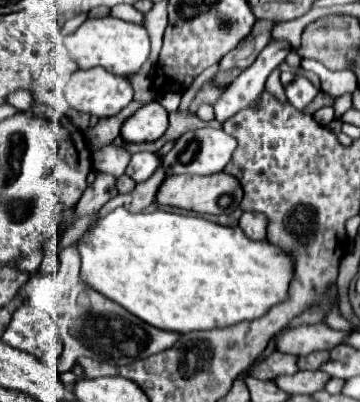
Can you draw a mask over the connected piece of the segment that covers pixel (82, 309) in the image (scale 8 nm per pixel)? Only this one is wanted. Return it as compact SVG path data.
M73 242L59 254L59 269L52 276L33 276L17 295L19 304L24 299L36 302L37 309L43 309L55 320L55 326L61 330L63 338L63 356L59 360L59 370L67 372L75 366L75 360L79 356L89 356L99 362L123 366L131 364L139 358L149 358L153 354L159 354L175 340L179 334L175 332L163 332L159 328L149 326L147 322L141 322L137 316L127 312L117 302L109 300L101 292L93 290L87 282L81 280L81 256L77 250L77 244Z

